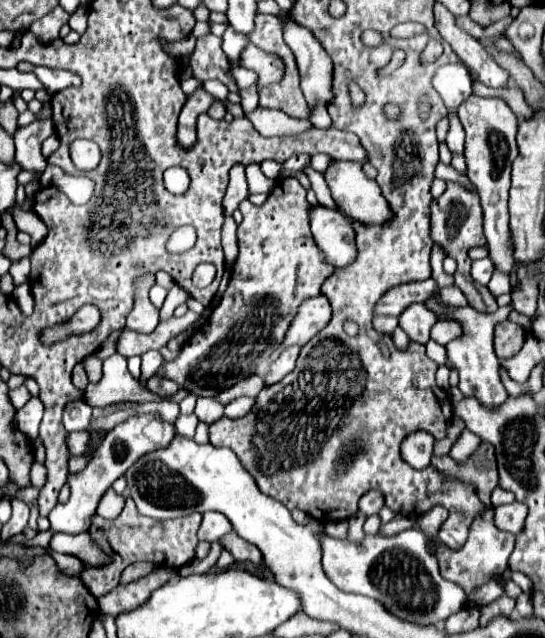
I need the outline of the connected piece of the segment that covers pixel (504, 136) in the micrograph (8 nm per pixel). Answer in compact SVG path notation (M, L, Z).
M469 96L457 110L459 120L465 128L465 162L467 176L475 184L481 198L485 214L485 238L489 246L489 258L495 268L503 274L509 274L513 268L513 244L509 230L509 212L507 212L507 192L511 182L511 164L519 154L515 136L517 136L517 116L501 98L481 98Z

